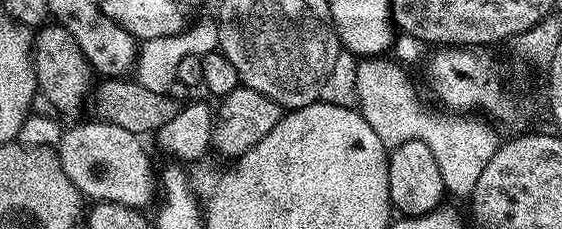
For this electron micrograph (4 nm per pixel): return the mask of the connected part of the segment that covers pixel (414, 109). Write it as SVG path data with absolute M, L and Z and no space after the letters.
M365 56L358 61L355 76L356 109L371 124L375 136L386 148L402 146L405 142L419 140L431 148L435 164L439 164L439 176L443 176L446 191L457 198L468 199L473 193L479 176L491 156L495 156L499 137L485 122L473 118L477 116L458 116L453 112L436 114L421 103L411 79L405 75L406 67L385 56Z

